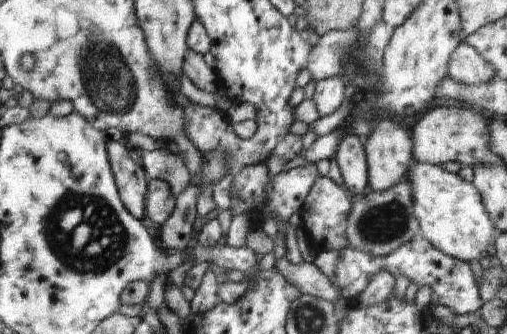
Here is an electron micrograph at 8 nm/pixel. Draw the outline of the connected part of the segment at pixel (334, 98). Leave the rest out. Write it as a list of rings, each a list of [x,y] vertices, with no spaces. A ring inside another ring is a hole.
[[[332,76],[317,82],[312,101],[315,101],[320,118],[333,114],[340,107],[345,95],[350,93],[348,88],[342,76]]]

